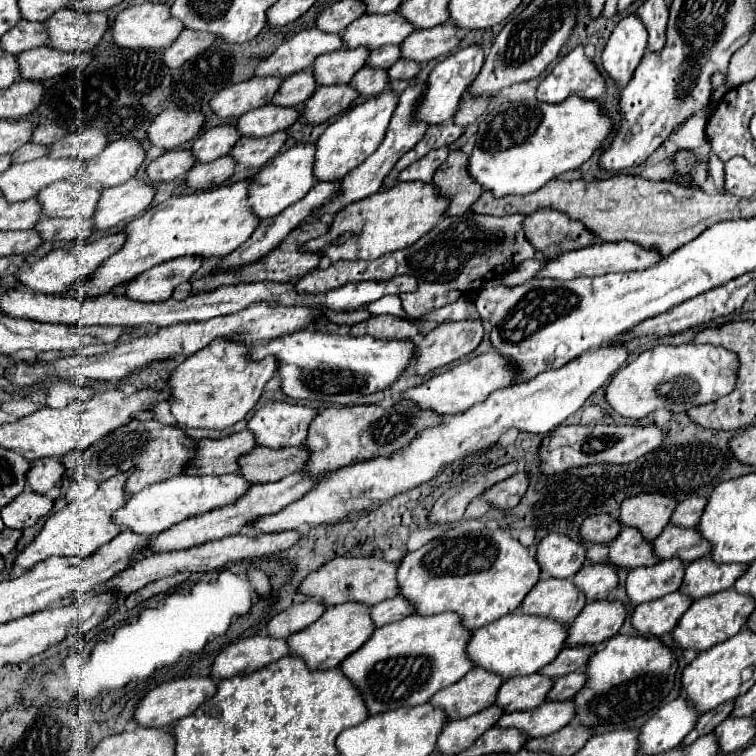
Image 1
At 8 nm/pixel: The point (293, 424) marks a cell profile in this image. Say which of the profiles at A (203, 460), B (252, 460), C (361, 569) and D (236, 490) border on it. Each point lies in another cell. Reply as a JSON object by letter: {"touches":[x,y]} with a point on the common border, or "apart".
{"A":{"touches":[252,436]},"B":{"touches":[278,448]},"C":"apart","D":"apart"}

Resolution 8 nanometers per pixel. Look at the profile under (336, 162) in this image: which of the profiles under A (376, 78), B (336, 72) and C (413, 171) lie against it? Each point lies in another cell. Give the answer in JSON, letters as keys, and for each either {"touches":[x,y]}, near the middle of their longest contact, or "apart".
{"A":{"touches":[375,95]},"B":"apart","C":"apart"}

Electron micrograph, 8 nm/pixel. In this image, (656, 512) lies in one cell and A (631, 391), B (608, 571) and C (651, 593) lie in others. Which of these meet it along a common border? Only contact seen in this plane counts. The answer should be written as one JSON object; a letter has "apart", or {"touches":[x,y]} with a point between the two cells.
{"A":"apart","B":"apart","C":"apart"}

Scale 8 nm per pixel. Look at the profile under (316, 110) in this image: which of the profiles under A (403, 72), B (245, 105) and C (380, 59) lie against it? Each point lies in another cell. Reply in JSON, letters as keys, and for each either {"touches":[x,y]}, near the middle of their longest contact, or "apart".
{"A":"apart","B":"apart","C":"apart"}

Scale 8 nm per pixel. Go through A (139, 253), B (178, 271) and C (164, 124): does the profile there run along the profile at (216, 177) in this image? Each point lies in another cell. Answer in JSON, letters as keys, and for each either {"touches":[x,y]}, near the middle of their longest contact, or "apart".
{"A":{"touches":[208,188]},"B":"apart","C":"apart"}

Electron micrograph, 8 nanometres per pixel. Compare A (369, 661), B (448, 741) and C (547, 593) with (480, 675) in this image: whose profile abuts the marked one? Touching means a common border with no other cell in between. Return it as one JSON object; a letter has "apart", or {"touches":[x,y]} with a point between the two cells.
{"A":{"touches":[451,683]},"B":{"touches":[473,713]},"C":"apart"}

